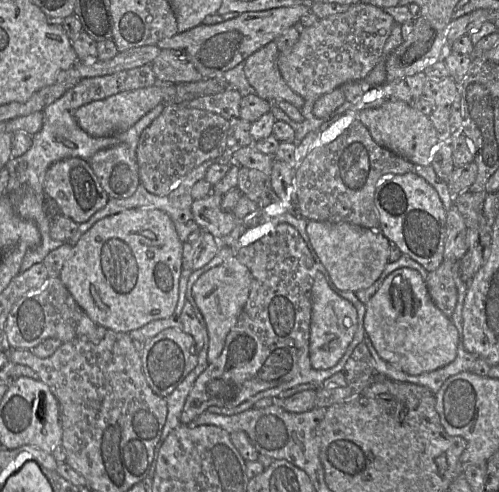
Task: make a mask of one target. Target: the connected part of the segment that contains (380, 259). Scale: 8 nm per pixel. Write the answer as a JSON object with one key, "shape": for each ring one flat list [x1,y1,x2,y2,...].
{"shape":[[309,220,306,232,321,263,340,290,357,292,373,285,389,262,389,240,380,229]]}

